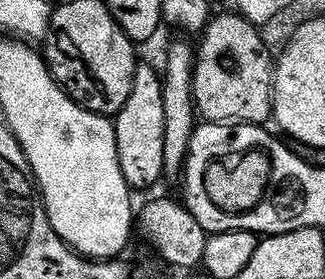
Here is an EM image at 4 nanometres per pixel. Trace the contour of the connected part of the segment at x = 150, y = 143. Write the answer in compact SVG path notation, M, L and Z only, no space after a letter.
M145 61L138 62L133 71L131 93L113 119L119 169L130 189L149 187L163 175L163 89L162 76Z

